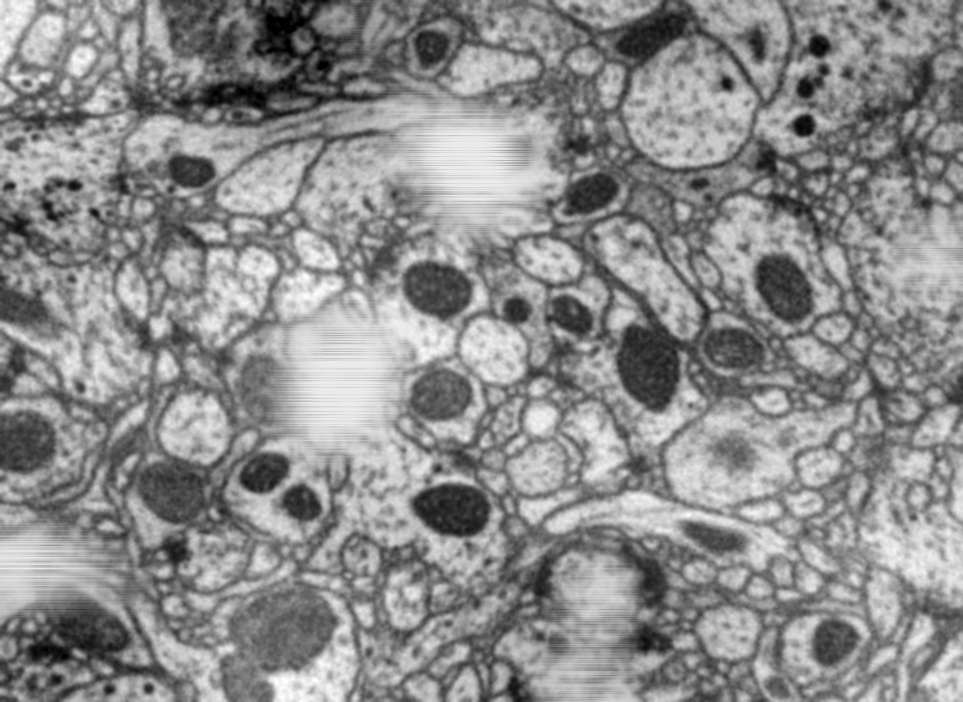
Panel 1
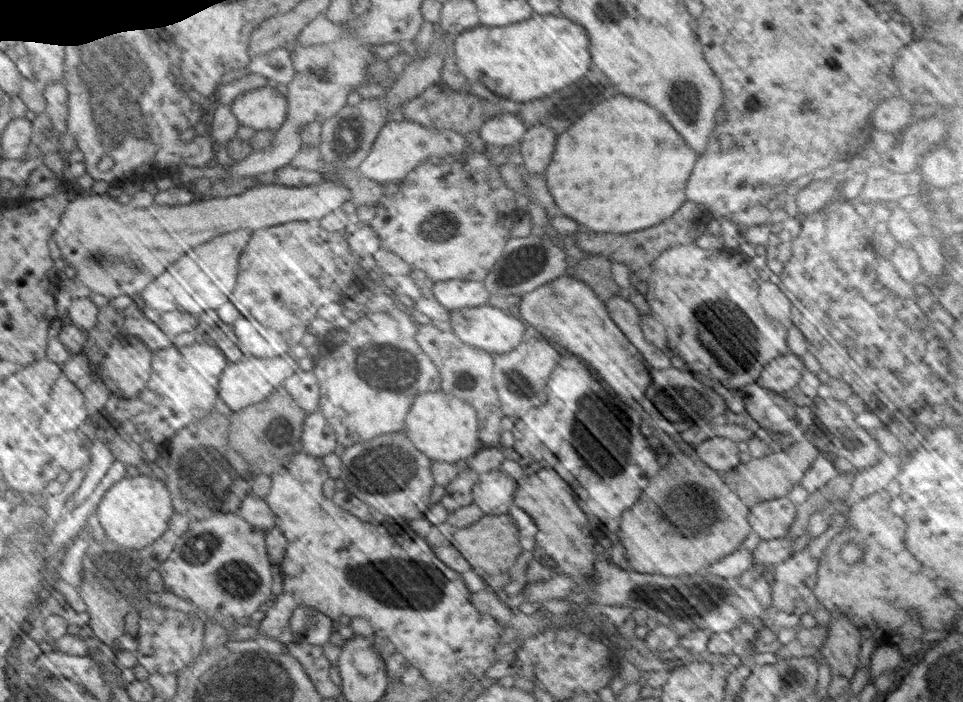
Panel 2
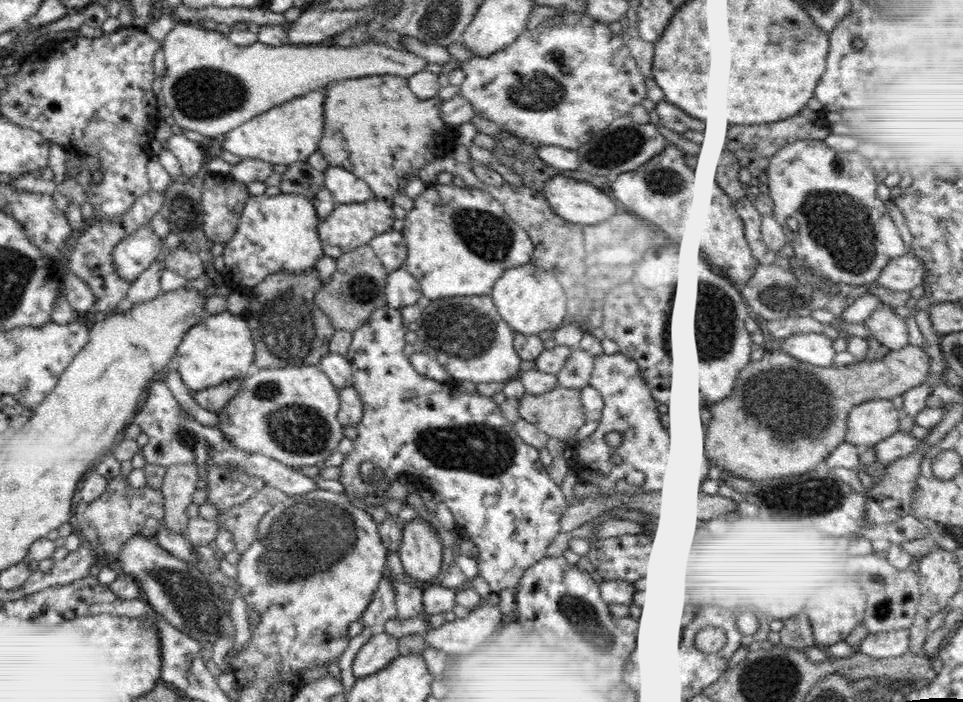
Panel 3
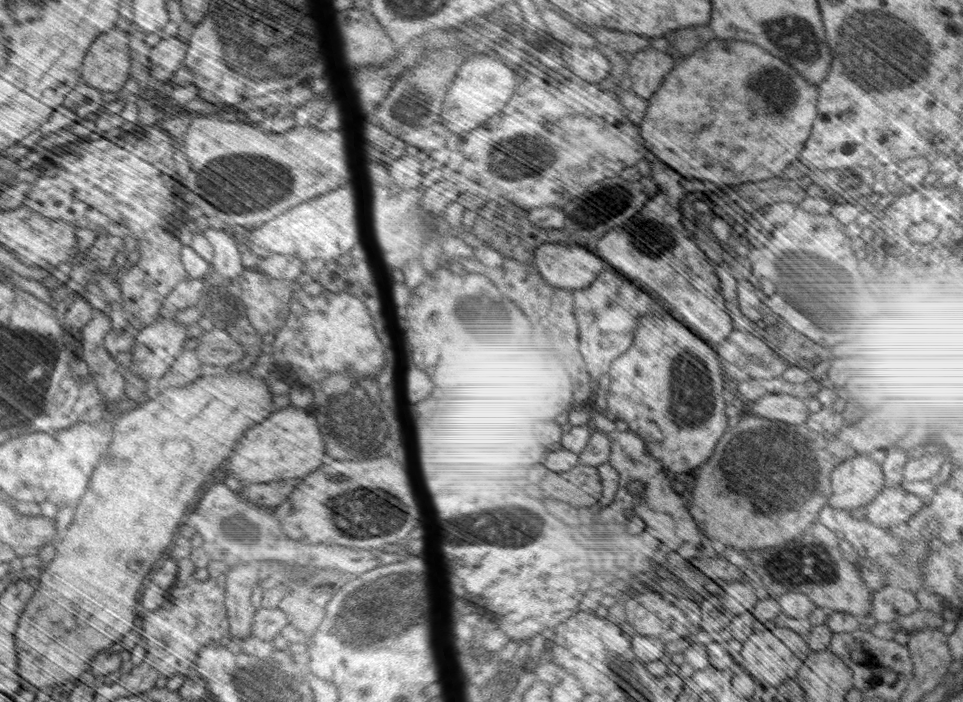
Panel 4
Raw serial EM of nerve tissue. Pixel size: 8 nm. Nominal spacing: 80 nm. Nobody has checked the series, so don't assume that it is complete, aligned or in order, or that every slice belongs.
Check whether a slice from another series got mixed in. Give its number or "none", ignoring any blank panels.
none

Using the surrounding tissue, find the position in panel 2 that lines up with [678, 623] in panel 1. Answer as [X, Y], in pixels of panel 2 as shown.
[649, 691]

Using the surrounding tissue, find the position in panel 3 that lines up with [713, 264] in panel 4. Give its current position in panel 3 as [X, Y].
[737, 206]

